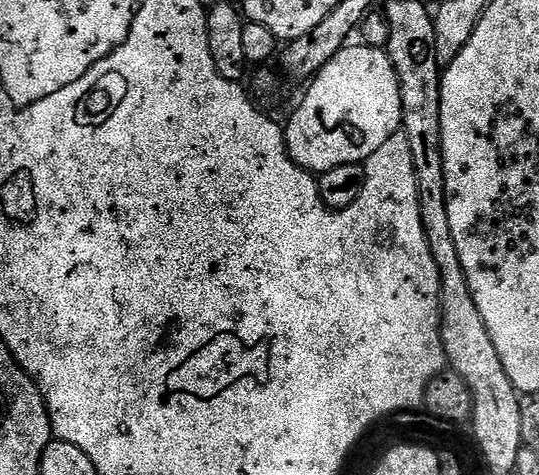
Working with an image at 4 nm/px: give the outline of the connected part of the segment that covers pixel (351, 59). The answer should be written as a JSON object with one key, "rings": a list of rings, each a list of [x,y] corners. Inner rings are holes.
{"rings":[[[381,46],[342,48],[324,69],[320,69],[305,88],[306,96],[298,103],[298,108],[290,115],[290,120],[284,123],[286,137],[286,152],[290,160],[298,167],[311,173],[321,173],[328,169],[337,169],[340,165],[362,165],[367,159],[388,141],[402,126],[402,102],[400,87],[394,72],[394,66],[389,55]]]}

